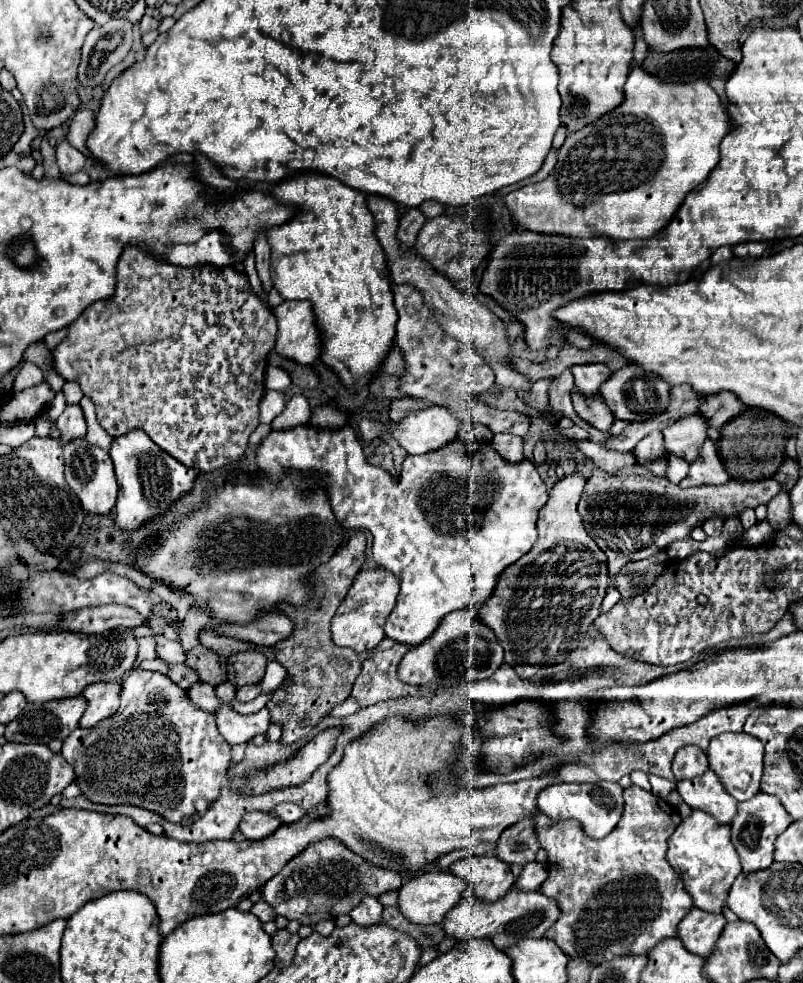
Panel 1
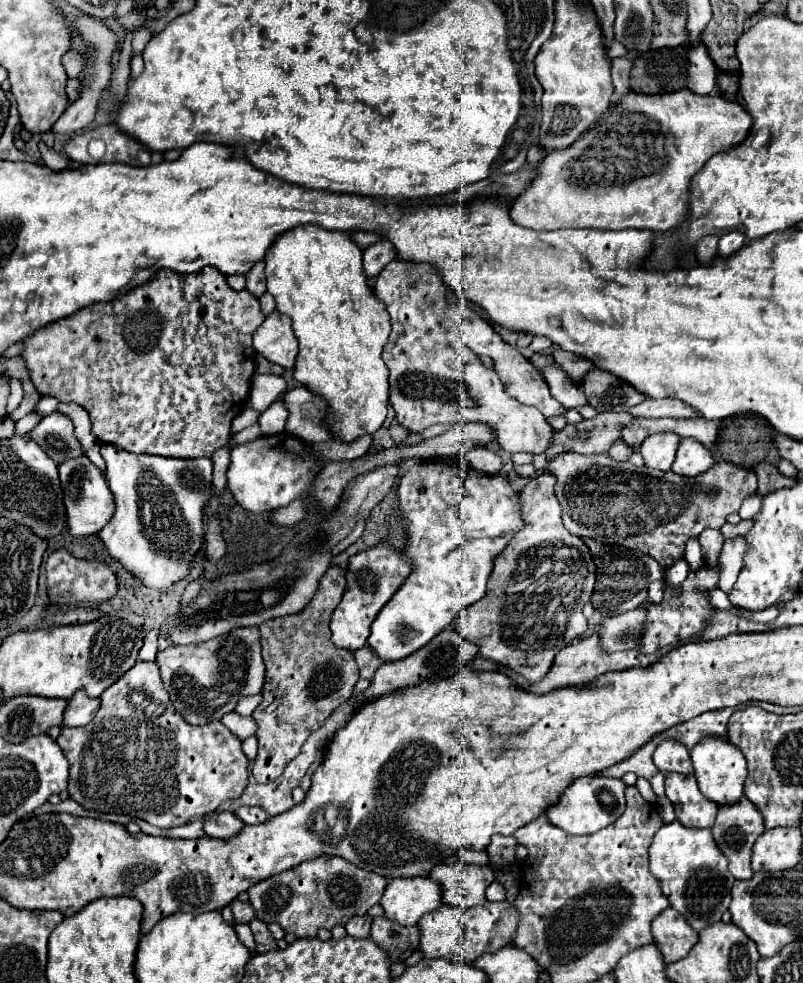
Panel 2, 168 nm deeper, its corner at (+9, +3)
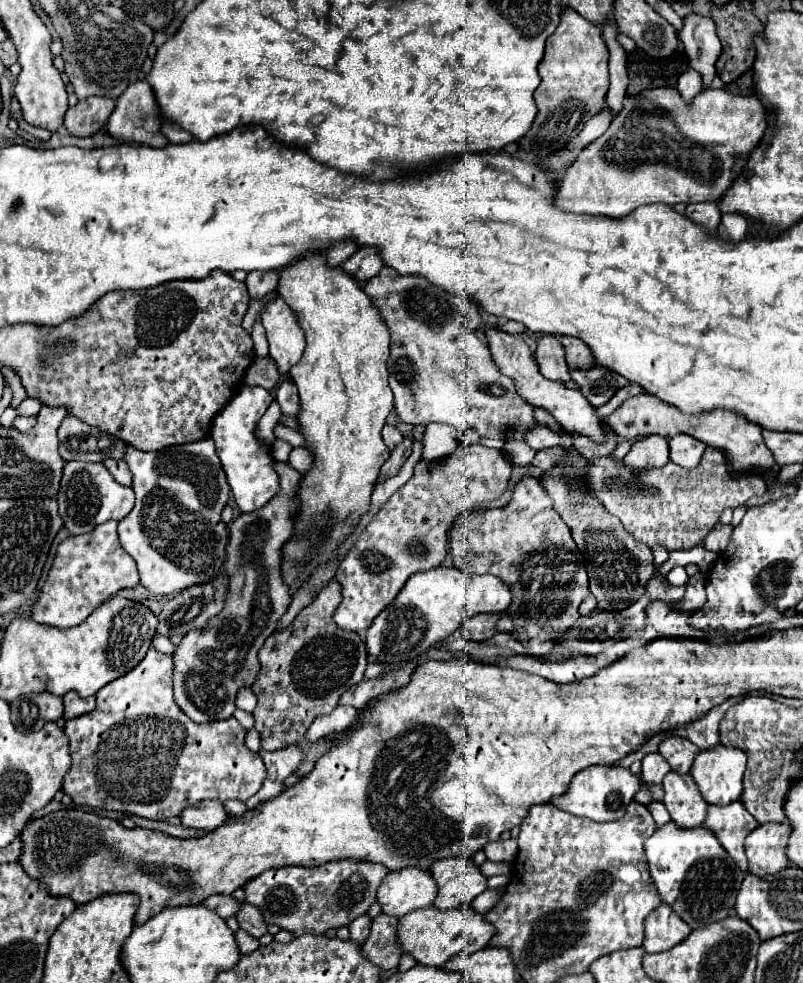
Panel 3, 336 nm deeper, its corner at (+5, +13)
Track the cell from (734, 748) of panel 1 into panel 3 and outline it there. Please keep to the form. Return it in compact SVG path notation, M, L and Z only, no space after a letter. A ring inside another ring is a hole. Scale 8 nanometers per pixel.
M716 745L710 751L700 751L692 763L690 775L706 803L730 805L742 793L742 775L746 769L746 755L742 751Z

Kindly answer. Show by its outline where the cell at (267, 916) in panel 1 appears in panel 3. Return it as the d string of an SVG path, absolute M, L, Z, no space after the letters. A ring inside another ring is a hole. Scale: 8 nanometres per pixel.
M210 895L202 905L216 911L222 919L232 917L234 911L238 911L238 907L240 907L240 903L236 899L232 899L232 895Z

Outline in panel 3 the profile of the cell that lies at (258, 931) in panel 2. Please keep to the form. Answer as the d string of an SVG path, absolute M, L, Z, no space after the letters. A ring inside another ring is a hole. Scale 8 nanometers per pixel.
M242 903L238 913L236 913L236 919L238 919L238 925L240 929L248 931L252 937L262 937L266 935L266 923L262 919L262 913L256 909L256 907L250 907L250 903Z

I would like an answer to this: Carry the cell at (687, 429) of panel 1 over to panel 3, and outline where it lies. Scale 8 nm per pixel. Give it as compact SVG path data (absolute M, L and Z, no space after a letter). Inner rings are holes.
M658 435L652 437L644 437L640 441L634 441L630 451L626 453L626 457L622 459L624 467L632 469L634 473L652 469L652 467L664 467L668 459L668 447L666 447L668 439L660 439Z

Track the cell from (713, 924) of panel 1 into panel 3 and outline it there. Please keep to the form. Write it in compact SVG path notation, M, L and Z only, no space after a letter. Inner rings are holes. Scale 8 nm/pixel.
M664 903L658 905L644 921L646 931L644 931L644 943L642 949L646 953L658 953L658 951L668 951L670 947L678 945L686 935L690 933L690 927L670 911Z

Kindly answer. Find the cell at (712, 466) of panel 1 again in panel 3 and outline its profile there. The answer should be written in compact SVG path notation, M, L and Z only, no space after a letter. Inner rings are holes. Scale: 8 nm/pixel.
M690 435L672 437L668 441L668 447L670 447L670 461L684 469L696 467L702 459L702 451L706 451L706 445Z

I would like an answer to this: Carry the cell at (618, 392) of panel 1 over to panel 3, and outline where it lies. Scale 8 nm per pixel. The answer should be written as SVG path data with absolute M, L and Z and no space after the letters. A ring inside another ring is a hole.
M592 367L592 369L574 369L570 371L572 379L578 383L580 393L594 405L604 405L620 387L628 385L628 379L622 375L606 369L606 367Z

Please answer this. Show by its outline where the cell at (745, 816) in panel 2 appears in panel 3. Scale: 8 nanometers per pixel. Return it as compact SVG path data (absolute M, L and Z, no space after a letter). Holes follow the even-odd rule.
M734 801L726 807L710 805L702 827L712 831L716 839L720 839L720 845L728 851L728 855L742 871L748 869L744 839L758 827L758 823L754 823L754 817L746 809L742 809L740 801Z

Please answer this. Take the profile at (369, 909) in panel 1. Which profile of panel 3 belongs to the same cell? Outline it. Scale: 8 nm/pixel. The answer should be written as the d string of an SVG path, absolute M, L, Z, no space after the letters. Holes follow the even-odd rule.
M362 915L362 917L354 919L348 927L350 929L350 939L362 945L366 941L366 935L370 933L370 923L372 923L372 919L368 915Z

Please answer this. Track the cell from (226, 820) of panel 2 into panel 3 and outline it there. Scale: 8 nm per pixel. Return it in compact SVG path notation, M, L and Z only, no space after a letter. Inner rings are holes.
M202 801L202 803L186 807L178 819L180 819L180 825L184 825L184 827L214 831L218 825L222 825L228 819L228 815L226 815L222 803Z

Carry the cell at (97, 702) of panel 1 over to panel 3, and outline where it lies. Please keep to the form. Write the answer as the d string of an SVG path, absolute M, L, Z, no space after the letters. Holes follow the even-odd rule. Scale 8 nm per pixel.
M70 691L70 693L64 695L64 719L74 719L74 717L80 717L84 713L90 713L94 707L96 707L94 697L82 699L74 691Z

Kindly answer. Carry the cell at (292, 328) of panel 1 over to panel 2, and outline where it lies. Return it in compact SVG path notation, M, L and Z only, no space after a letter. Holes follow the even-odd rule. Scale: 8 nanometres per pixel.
M272 311L254 333L254 349L268 361L292 369L298 355L298 339L288 315Z

